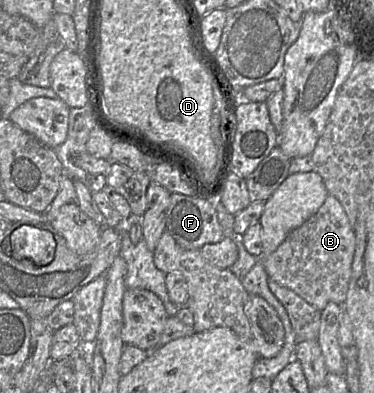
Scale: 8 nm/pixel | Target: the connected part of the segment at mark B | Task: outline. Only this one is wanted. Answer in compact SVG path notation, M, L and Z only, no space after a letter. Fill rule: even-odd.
M329 194L309 220L292 230L272 254L261 259L270 279L290 289L321 311L330 302L344 304L354 250L353 228L341 203Z

